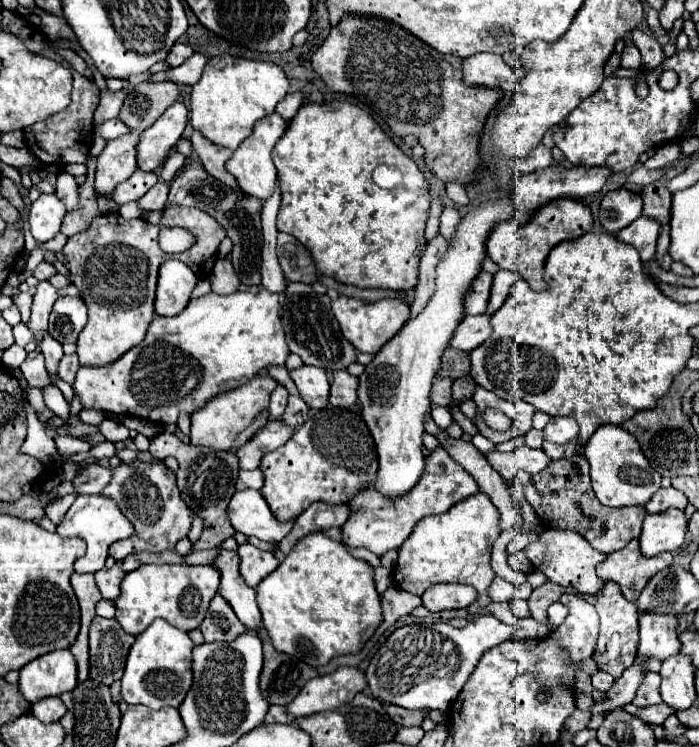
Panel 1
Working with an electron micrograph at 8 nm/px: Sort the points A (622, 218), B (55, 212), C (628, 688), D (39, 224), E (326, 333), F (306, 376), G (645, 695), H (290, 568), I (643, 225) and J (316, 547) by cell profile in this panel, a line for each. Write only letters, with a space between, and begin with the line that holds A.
A
B D
C
E
F
G
H J
I

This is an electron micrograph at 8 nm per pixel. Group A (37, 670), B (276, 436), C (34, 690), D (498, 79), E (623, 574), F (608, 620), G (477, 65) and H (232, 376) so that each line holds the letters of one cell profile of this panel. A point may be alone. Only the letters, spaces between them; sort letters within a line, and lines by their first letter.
A C
B
D G
E
F
H

